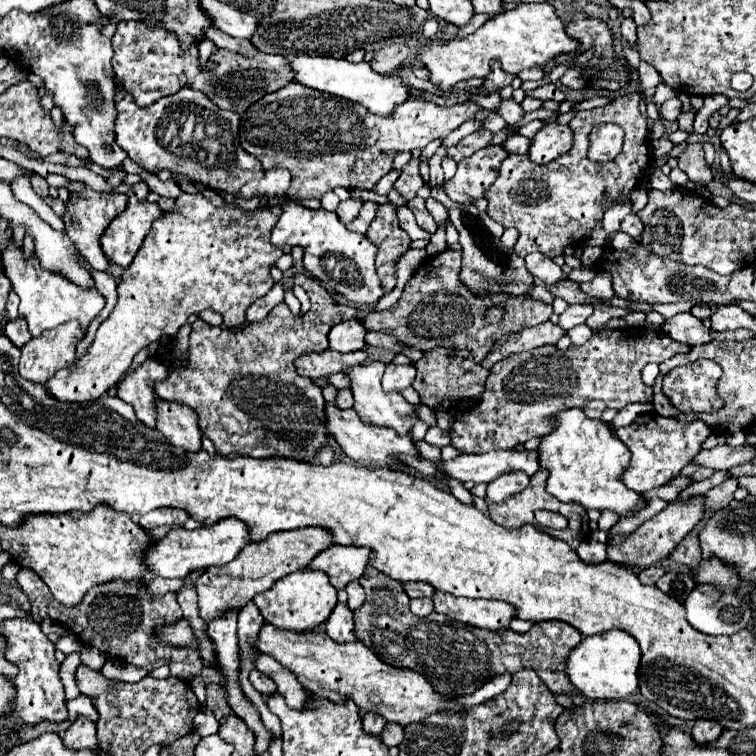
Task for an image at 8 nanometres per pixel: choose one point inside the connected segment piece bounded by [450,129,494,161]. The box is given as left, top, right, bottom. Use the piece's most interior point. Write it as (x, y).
(478, 140)

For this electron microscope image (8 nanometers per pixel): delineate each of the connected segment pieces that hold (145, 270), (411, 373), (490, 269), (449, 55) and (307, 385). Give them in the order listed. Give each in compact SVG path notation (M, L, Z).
M182 193L176 201L174 211L164 213L162 219L152 223L144 245L136 253L134 261L122 273L118 283L118 303L110 317L98 327L96 339L90 345L88 353L76 361L72 373L60 371L46 389L60 401L90 401L106 393L118 383L122 373L130 367L134 355L158 341L162 335L176 335L190 315L198 315L206 309L212 309L224 317L224 325L238 327L244 323L246 309L272 289L270 265L282 255L280 249L270 245L270 231L276 225L276 215L270 211L242 211L242 209L218 209L202 193Z
M388 363L386 371L384 371L384 377L382 377L382 389L386 393L390 393L390 391L400 393L400 391L404 391L406 387L410 387L414 383L414 377L416 377L414 365Z
M438 149L436 155L430 159L430 183L432 183L432 197L442 201L448 209L450 221L460 233L460 245L462 245L462 273L460 279L464 279L464 285L472 287L474 293L512 293L512 295L526 295L528 289L534 285L534 277L528 273L524 259L516 255L514 249L506 249L500 243L500 237L504 233L504 227L490 219L486 213L480 213L474 205L456 205L450 201L442 189L444 173L440 167L440 161L446 157L446 149Z
M520 3L516 9L488 19L480 29L464 39L452 39L448 43L432 41L418 51L418 59L430 69L432 83L438 85L444 93L450 93L460 81L468 81L474 77L486 79L490 73L490 65L496 59L500 61L504 73L518 75L522 69L546 69L548 61L578 51L580 43L568 37L564 29L566 27L562 19L556 15L556 9L550 3Z
M296 273L296 285L302 285L312 301L310 311L304 315L294 315L286 303L280 303L266 319L236 331L212 327L196 319L190 333L188 365L184 369L172 369L168 381L156 385L160 399L188 405L198 413L200 429L206 425L202 433L222 457L250 455L304 461L314 459L320 447L328 443L322 389L312 379L300 377L294 361L304 353L326 351L328 331L344 319L356 319L360 311L336 303L306 273Z

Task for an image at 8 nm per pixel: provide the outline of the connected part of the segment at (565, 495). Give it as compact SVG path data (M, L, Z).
M570 409L556 415L556 429L542 437L538 447L542 469L550 471L548 493L560 501L574 501L586 511L614 511L620 517L636 517L646 505L640 493L628 489L622 473L628 469L630 451L600 419L584 417L582 409Z

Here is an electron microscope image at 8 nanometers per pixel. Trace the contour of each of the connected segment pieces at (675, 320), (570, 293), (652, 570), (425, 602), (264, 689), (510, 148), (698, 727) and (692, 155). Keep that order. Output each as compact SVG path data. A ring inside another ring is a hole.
M684 311L684 313L678 313L678 315L670 317L670 319L666 319L666 323L662 325L662 331L668 337L672 337L674 341L684 343L688 347L704 345L704 343L710 341L708 329L690 311Z
M562 281L562 283L556 283L556 285L548 285L548 291L552 291L552 295L556 295L556 297L562 297L568 305L590 303L588 297L572 281Z
M652 565L652 567L642 569L638 577L640 577L640 581L642 581L644 585L656 585L656 581L658 581L662 575L664 575L664 569L658 567L658 565Z
M412 599L412 605L410 605L412 613L418 615L418 617L426 617L434 611L434 601L432 599Z
M252 669L250 671L250 681L256 687L256 691L260 691L266 697L270 697L270 695L276 693L276 683L270 677L266 677L264 673L260 673L258 669Z
M514 133L514 135L508 137L508 141L504 143L504 149L506 149L508 153L528 153L530 143L532 143L532 141L530 141L528 137L522 137L522 135Z
M696 719L694 727L692 727L692 737L698 741L698 743L708 743L708 741L714 741L716 737L720 737L722 733L722 727L710 719Z
M688 143L686 151L680 155L678 167L688 175L690 181L700 183L700 185L710 185L716 179L716 175L718 175L712 169L712 165L706 163L700 143Z

